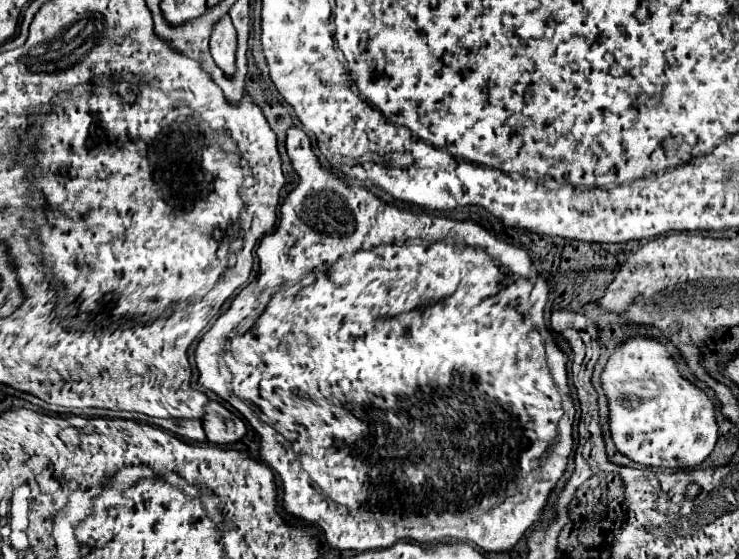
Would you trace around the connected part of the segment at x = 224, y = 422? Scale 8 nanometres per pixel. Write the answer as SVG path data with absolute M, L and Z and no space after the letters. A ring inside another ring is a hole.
M209 401L209 405L207 405L203 429L207 433L207 441L215 443L215 445L235 443L247 433L245 423L233 411L225 409L217 401Z

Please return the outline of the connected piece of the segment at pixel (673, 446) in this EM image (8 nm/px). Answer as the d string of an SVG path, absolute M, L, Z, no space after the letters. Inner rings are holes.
M655 337L625 339L609 357L601 387L609 401L609 429L619 453L663 469L695 469L717 443L715 405L693 381L685 379L673 353Z

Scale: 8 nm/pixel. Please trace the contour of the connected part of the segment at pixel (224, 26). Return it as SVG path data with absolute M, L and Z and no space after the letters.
M225 15L221 23L215 25L215 31L211 35L211 55L217 67L225 73L225 77L233 77L237 71L235 51L237 51L237 33L229 15Z

